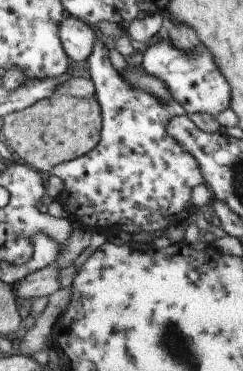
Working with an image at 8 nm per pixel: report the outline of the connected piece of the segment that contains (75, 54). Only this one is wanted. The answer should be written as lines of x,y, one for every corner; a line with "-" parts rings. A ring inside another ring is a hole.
67,18
61,23
61,38
74,61
86,61
95,52
101,34
80,18

